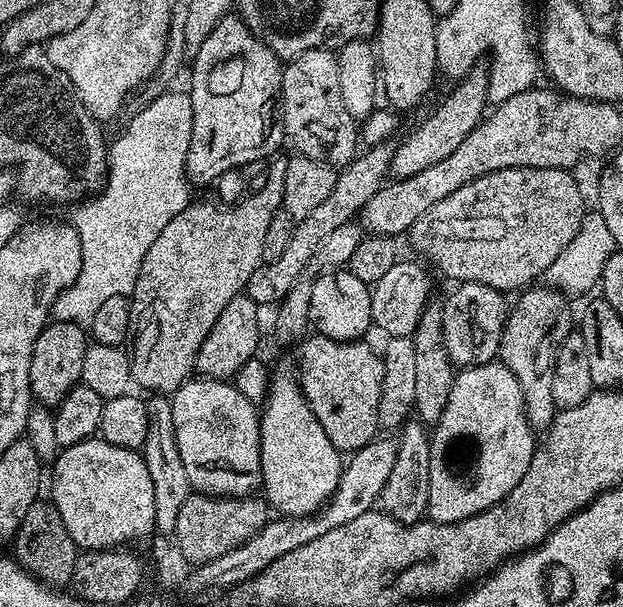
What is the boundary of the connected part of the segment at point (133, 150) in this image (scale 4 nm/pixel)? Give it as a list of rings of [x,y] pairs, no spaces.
[[[179,90],[159,94],[127,127],[123,135],[109,146],[109,165],[105,185],[94,196],[80,201],[74,207],[73,225],[81,240],[81,272],[69,288],[57,296],[51,309],[51,318],[56,322],[75,322],[86,327],[97,313],[97,308],[109,300],[109,296],[127,296],[137,284],[137,272],[141,272],[141,260],[153,245],[153,240],[189,205],[187,198],[187,149],[193,132],[193,108],[191,95]]]

